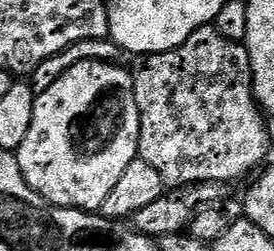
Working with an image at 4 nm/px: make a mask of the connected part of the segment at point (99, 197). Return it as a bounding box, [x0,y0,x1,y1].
[17,62,141,211]

